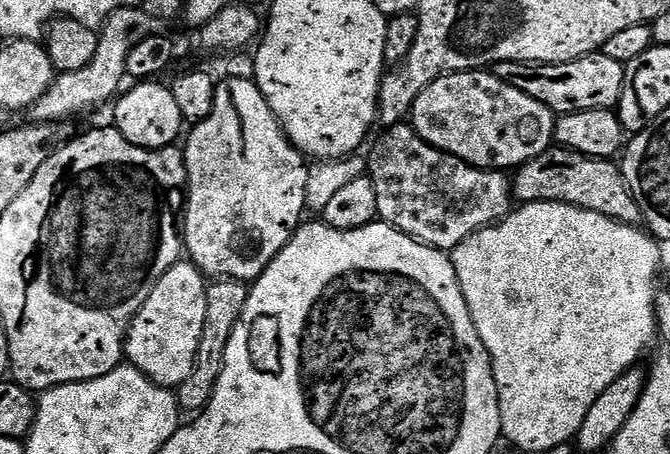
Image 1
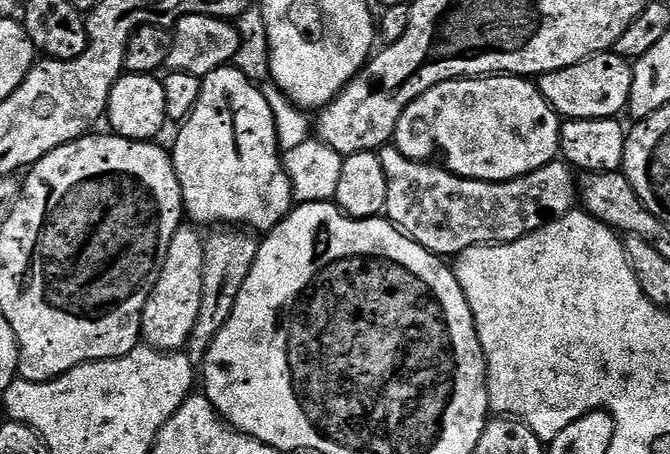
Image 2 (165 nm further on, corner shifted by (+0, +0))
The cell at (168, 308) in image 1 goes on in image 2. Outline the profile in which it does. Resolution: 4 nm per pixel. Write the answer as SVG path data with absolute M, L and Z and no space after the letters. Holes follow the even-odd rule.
M181 223L174 234L174 242L170 242L170 250L166 254L166 262L162 266L162 274L150 294L144 307L140 331L147 347L156 348L159 352L178 352L187 345L192 337L194 322L198 322L198 310L202 310L202 270L204 269L204 241L200 236L201 229L191 223Z

